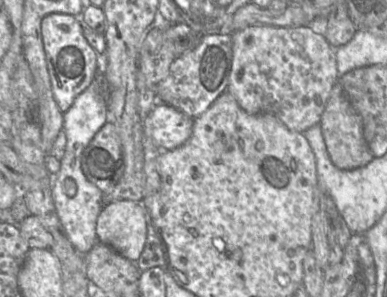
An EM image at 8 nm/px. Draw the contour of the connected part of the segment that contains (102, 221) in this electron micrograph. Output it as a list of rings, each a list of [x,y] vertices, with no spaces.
[[[118,200],[105,204],[97,218],[98,241],[132,262],[139,259],[147,237],[146,210],[141,202]]]

